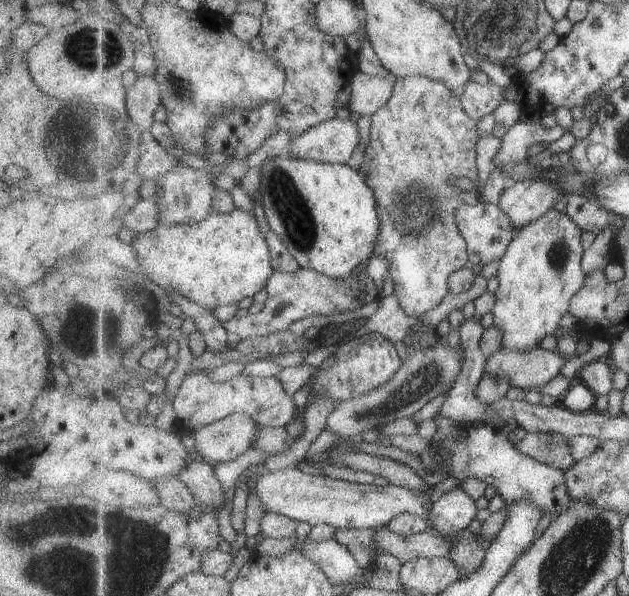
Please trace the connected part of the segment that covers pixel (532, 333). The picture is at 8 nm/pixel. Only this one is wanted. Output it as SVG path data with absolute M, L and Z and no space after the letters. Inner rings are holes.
M556 209L519 230L519 236L500 262L500 286L495 292L498 301L493 310L495 325L504 330L504 348L508 351L539 347L547 336L559 330L561 318L570 312L573 297L588 278L583 267L583 234L585 231L569 214Z

